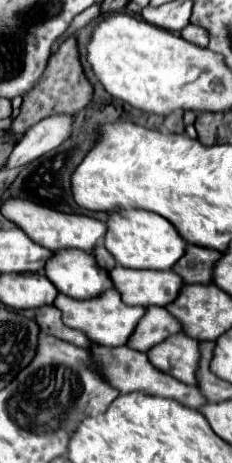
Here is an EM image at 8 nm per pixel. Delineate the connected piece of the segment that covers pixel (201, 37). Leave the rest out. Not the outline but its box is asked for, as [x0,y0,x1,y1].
[180,25,208,47]

